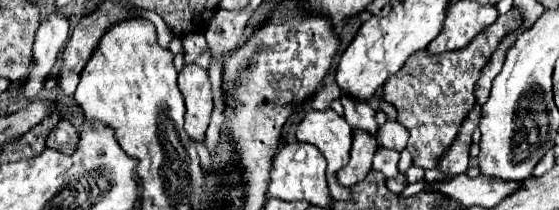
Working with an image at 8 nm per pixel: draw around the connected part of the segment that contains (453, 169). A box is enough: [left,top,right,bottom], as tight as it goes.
[439,104,481,178]

